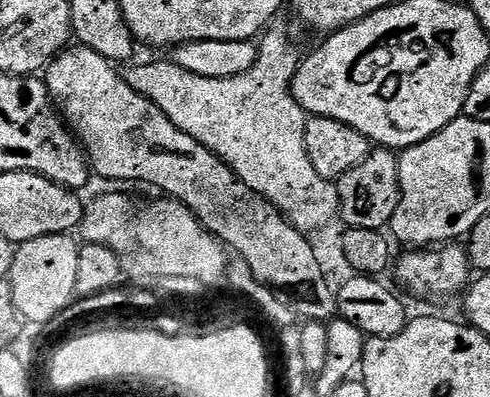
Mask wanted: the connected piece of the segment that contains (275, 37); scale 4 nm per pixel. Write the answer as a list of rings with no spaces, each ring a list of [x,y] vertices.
[[[283,19],[275,20],[273,24],[261,34],[260,44],[258,45],[258,62],[248,71],[244,71],[244,75],[236,75],[228,79],[208,79],[200,75],[192,75],[192,71],[184,71],[184,67],[175,65],[173,60],[166,59],[166,61],[150,61],[147,65],[131,64],[129,66],[131,69],[128,71],[125,70],[124,76],[128,87],[132,87],[132,91],[136,91],[140,95],[147,97],[152,103],[156,103],[156,107],[160,107],[160,111],[164,111],[164,115],[168,115],[170,122],[176,127],[180,127],[180,131],[184,131],[189,137],[196,139],[196,143],[200,143],[205,149],[211,149],[225,165],[230,167],[230,170],[233,171],[245,185],[252,187],[252,191],[259,193],[266,201],[271,201],[298,230],[307,235],[314,235],[317,229],[324,228],[333,217],[337,218],[339,216],[338,187],[335,182],[325,181],[323,177],[316,172],[316,167],[312,167],[312,159],[308,159],[308,147],[304,143],[304,131],[306,130],[308,114],[306,110],[300,107],[300,103],[296,103],[294,94],[290,92],[290,85],[294,82],[294,76],[296,75],[298,66],[302,63],[304,53],[303,50],[298,50],[297,43],[293,41],[294,33],[290,30],[289,23],[282,20]]]

